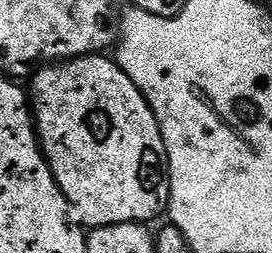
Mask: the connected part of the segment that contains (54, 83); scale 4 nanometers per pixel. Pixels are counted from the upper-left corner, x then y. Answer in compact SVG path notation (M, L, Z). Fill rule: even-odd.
M95 54L93 56L77 56L75 60L64 60L61 62L50 62L45 66L39 67L34 76L34 81L28 84L28 96L32 101L32 111L34 122L38 130L38 143L42 146L42 152L46 155L48 166L60 186L60 190L68 198L71 209L79 221L87 229L103 228L113 224L133 224L135 222L150 222L158 215L167 211L170 203L170 168L166 157L166 147L164 138L160 134L160 126L156 122L156 114L152 114L152 106L144 98L144 94L124 74L124 70L118 65L117 59L111 58L106 54Z

